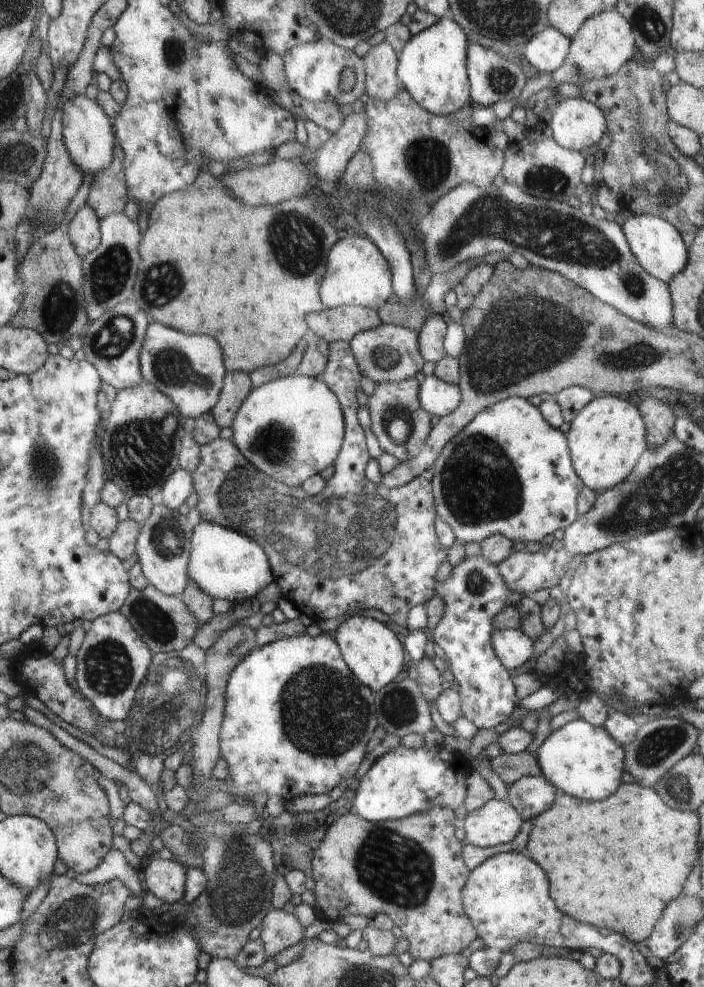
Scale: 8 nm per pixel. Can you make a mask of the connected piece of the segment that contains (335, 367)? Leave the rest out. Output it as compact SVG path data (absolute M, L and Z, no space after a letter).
M346 341L329 343L330 352L326 370L321 379L344 404L343 416L348 416L348 440L343 440L344 452L335 460L334 474L316 495L304 492L301 486L287 486L264 474L243 456L240 447L231 439L219 438L204 445L202 460L193 474L195 490L199 494L198 508L202 520L236 529L251 537L270 557L271 571L283 598L296 606L315 622L340 615L354 614L376 608L388 618L407 626L408 613L413 606L425 604L435 595L435 579L438 568L446 562L448 549L439 540L435 527L438 518L435 495L431 482L422 475L403 487L386 488L384 484L372 484L364 480L364 464L370 462L366 448L366 436L356 420L356 388L360 386L360 372L356 366L351 344Z

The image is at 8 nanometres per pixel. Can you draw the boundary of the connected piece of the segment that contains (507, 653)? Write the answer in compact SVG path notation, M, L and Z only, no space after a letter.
M495 628L491 639L494 641L496 656L508 670L524 666L533 657L534 642L520 629Z

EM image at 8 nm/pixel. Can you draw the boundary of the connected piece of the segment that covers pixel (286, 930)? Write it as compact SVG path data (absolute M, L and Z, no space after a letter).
M283 909L269 910L261 922L260 929L260 940L267 959L300 942L305 931L296 915Z

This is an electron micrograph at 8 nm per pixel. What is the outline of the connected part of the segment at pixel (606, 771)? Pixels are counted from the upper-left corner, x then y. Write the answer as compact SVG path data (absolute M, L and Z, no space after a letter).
M582 719L572 720L553 730L536 755L542 774L558 790L570 796L604 800L622 786L620 782L625 763L622 745L604 727L594 728Z

